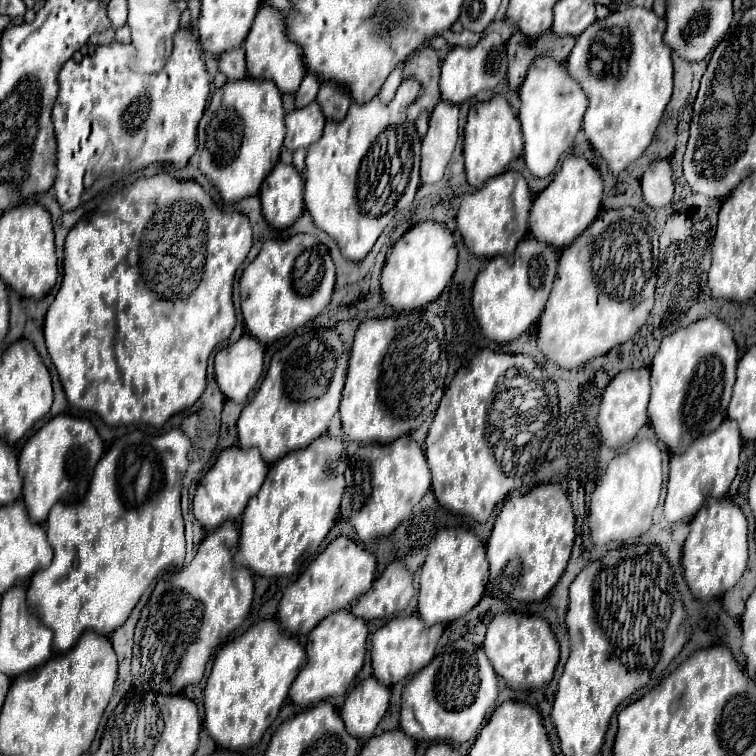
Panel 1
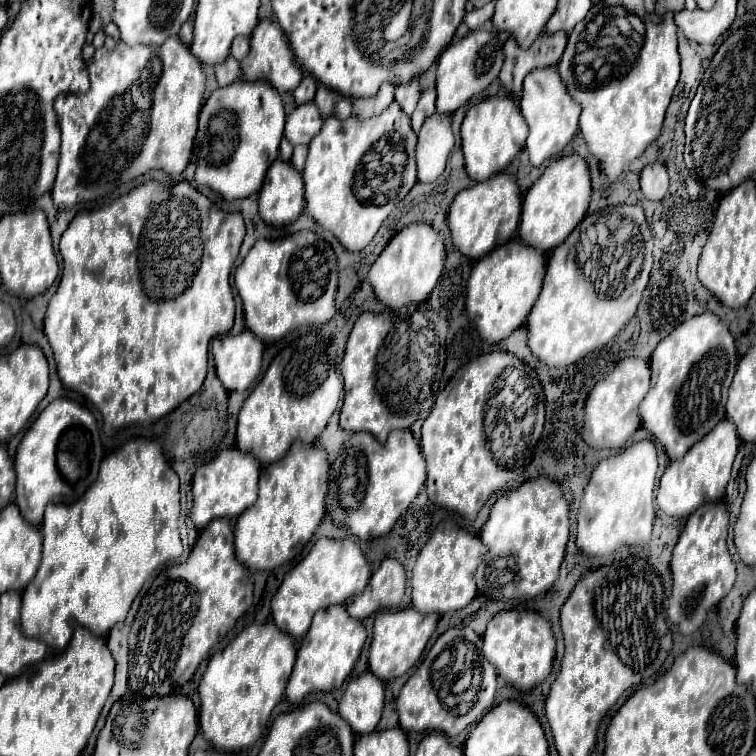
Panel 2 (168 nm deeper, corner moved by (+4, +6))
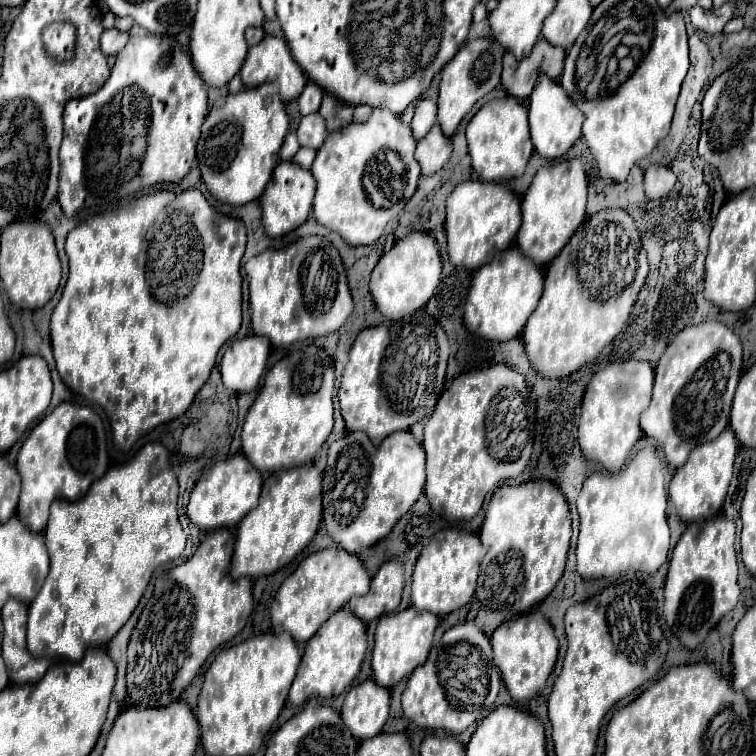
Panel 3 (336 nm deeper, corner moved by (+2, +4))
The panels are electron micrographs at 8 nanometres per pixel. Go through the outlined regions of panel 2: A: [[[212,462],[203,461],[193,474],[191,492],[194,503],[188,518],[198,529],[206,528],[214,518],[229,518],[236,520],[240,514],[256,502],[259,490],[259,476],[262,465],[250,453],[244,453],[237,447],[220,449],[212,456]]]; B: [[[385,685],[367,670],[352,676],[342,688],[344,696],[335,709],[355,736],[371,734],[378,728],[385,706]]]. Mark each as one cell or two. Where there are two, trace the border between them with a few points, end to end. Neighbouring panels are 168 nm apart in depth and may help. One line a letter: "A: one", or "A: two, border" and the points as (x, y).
A: one
B: one

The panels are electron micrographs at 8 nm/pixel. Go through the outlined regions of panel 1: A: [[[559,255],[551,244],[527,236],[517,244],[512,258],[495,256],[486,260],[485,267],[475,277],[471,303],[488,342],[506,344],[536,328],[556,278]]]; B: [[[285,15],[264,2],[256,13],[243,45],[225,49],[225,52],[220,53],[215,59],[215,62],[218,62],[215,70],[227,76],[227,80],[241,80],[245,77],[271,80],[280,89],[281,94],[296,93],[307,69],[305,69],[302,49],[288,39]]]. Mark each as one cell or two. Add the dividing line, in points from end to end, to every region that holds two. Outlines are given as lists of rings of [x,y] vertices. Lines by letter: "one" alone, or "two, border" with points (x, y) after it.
A: one
B: two, border (242, 46), (245, 61), (247, 76)

